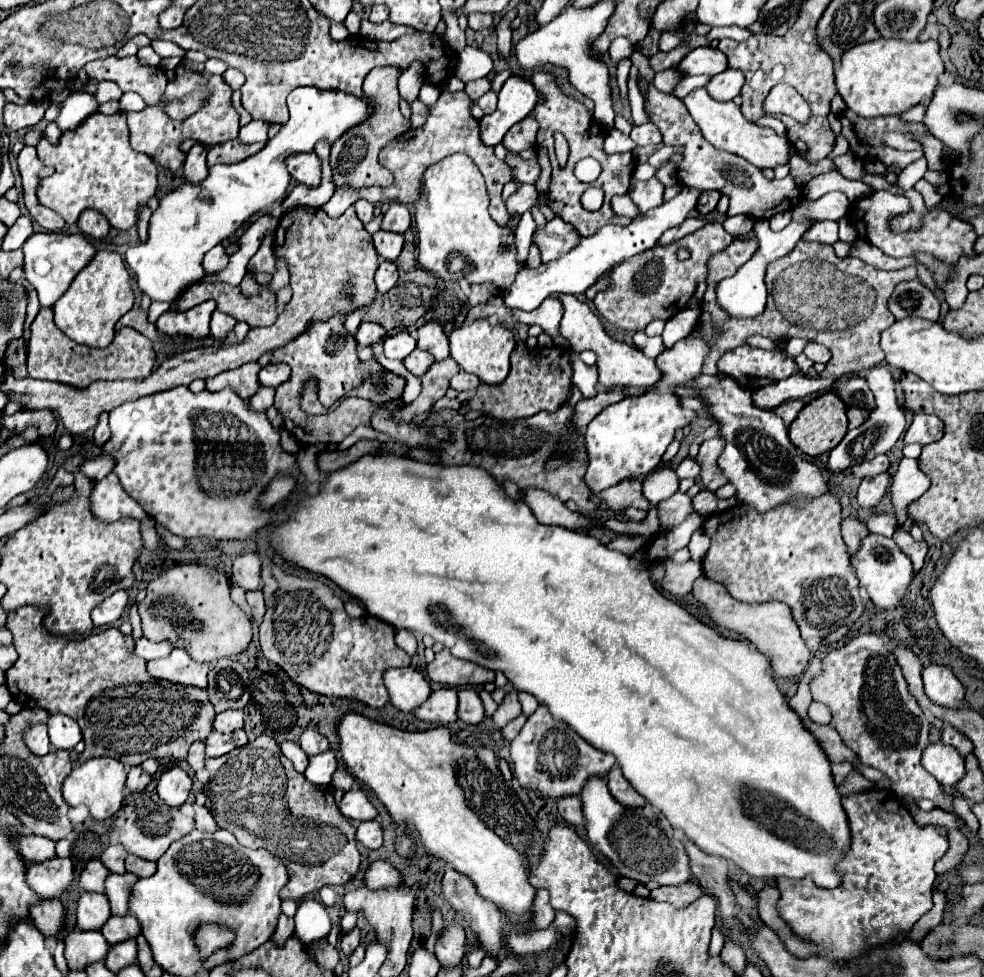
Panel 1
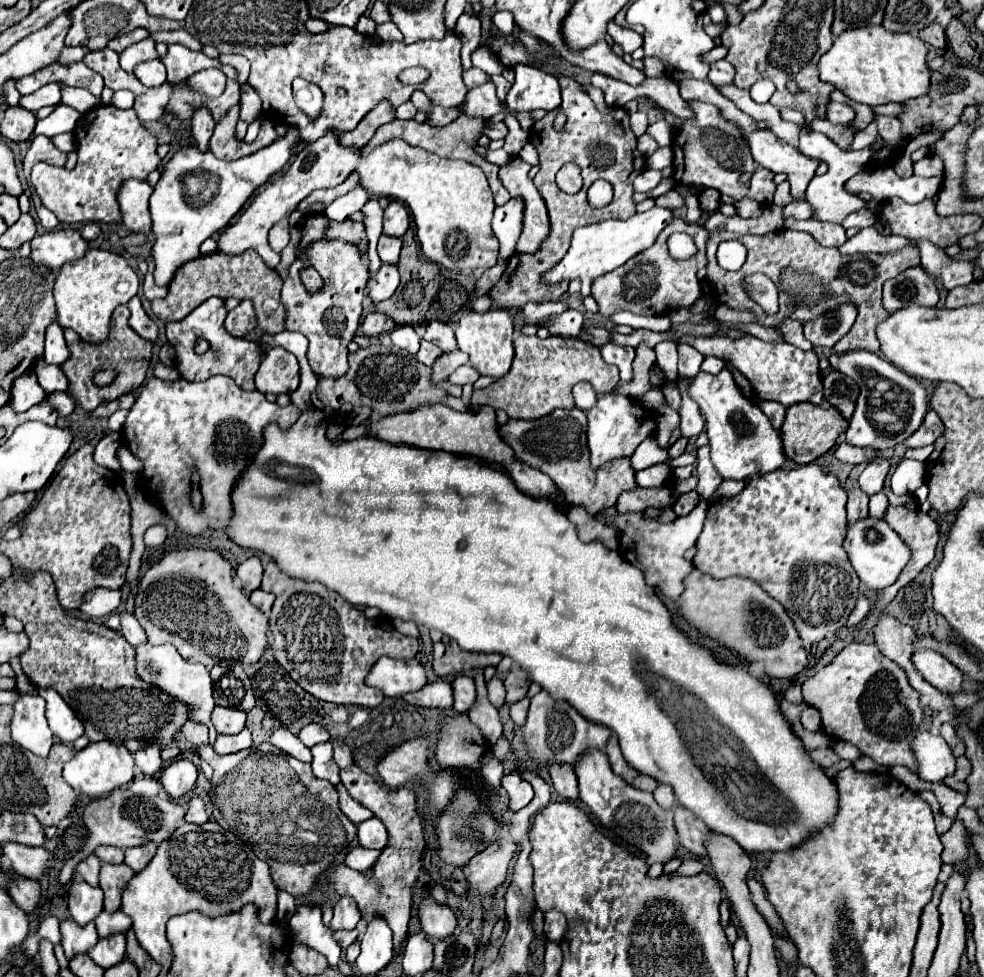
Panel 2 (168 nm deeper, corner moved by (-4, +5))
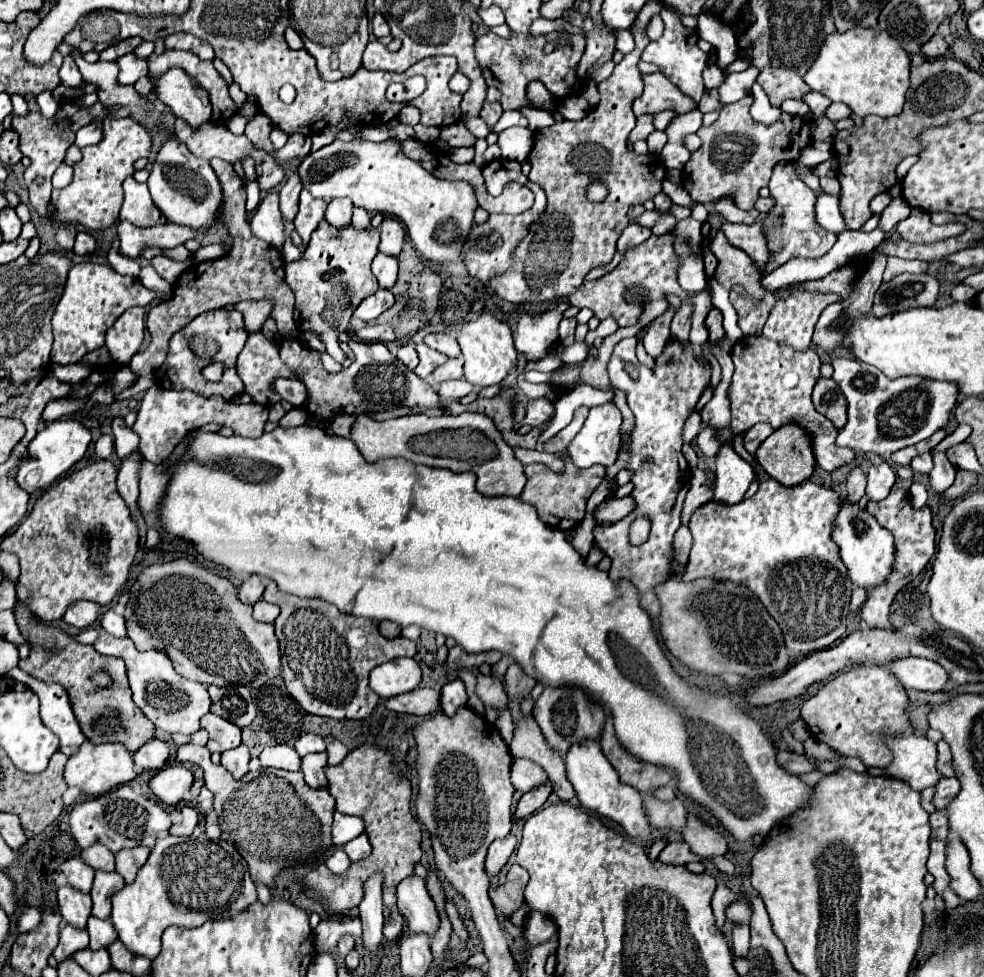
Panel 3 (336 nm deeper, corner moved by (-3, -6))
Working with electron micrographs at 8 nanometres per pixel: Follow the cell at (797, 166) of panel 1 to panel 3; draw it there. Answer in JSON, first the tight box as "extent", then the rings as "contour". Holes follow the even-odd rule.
{"extent":[698,90,720,114],"contour":[[[706,90],[698,108],[706,114],[706,112],[712,112],[712,110],[720,110],[720,102],[718,102],[718,90]]]}

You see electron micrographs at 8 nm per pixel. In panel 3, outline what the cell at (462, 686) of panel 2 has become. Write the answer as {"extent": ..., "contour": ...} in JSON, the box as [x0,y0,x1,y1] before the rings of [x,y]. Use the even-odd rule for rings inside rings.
{"extent":[440,680,468,716],"contour":[[[450,680],[442,686],[442,692],[440,692],[440,706],[442,706],[442,712],[452,716],[460,706],[466,706],[468,702],[468,696],[466,696],[466,688],[462,684],[462,680]]]}

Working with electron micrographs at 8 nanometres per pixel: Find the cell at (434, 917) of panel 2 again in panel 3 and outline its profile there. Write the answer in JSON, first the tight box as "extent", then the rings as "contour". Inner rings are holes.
{"extent":[396,874,438,936],"contour":[[[416,874],[404,878],[396,888],[396,896],[398,910],[408,922],[410,932],[424,932],[432,936],[438,928],[438,912],[424,880]]]}

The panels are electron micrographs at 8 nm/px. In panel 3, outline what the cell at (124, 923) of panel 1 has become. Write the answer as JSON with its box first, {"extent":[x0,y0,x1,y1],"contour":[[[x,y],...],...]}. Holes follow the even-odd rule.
{"extent":[86,916,118,950],"contour":[[[90,916],[86,930],[90,934],[90,944],[88,944],[90,950],[106,948],[110,942],[114,942],[118,938],[110,920],[98,920],[98,918]]]}

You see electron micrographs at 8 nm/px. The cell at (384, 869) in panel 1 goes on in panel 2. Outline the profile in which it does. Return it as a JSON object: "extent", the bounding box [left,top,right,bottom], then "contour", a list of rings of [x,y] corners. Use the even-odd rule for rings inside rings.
{"extent":[345,847,381,871],"contour":[[[355,847],[349,851],[349,855],[345,857],[345,865],[355,869],[355,871],[369,871],[375,863],[375,859],[379,859],[381,851],[379,849],[365,849],[365,847]]]}

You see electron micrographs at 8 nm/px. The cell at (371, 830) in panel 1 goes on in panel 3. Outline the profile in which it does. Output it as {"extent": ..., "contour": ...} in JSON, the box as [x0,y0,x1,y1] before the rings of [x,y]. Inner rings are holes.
{"extent":[342,834,372,862],"contour":[[[360,834],[358,838],[350,840],[348,844],[344,844],[344,846],[342,846],[342,850],[348,854],[348,858],[350,858],[352,862],[358,862],[358,860],[366,858],[366,856],[372,852],[372,848],[370,848],[370,842],[368,842],[368,836],[366,836],[366,834]]]}

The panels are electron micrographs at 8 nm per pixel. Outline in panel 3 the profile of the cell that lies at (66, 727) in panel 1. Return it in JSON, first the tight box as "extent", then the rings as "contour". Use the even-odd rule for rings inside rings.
{"extent":[8,668,86,748],"contour":[[[12,668],[8,672],[8,676],[30,686],[36,692],[36,696],[40,698],[42,722],[60,738],[60,746],[78,748],[86,740],[86,736],[82,734],[78,720],[72,712],[66,688],[62,688],[60,684],[54,684],[54,682],[42,682],[42,680],[26,674],[20,668]]]}

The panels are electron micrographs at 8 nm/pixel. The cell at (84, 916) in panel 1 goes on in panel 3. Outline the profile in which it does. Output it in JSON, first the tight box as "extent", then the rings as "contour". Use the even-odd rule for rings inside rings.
{"extent":[58,886,92,928],"contour":[[[62,886],[58,890],[58,908],[62,918],[74,928],[86,928],[86,920],[92,910],[90,894],[82,894],[72,886]]]}

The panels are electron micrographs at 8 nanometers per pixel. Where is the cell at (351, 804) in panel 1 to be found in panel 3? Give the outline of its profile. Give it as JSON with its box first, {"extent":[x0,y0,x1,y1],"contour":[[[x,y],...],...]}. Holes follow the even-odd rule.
{"extent":[332,812,364,846],"contour":[[[334,812],[334,824],[332,824],[332,838],[336,846],[342,846],[350,842],[352,838],[360,836],[364,830],[364,822],[358,816],[346,816],[340,812]]]}

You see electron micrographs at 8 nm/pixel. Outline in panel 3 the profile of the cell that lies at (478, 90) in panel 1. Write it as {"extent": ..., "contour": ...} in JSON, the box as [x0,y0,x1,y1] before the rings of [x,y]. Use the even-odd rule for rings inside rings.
{"extent":[450,72,470,94],"contour":[[[456,72],[456,74],[452,76],[452,80],[450,80],[450,90],[452,90],[452,92],[464,94],[464,92],[468,90],[468,86],[470,86],[470,82],[468,82],[468,78],[466,78],[462,72]]]}

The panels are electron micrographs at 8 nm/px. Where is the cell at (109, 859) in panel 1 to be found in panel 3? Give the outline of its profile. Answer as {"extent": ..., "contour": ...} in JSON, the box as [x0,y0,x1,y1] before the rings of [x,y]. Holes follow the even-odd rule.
{"extent":[80,844,114,872],"contour":[[[94,844],[90,848],[84,848],[80,858],[92,866],[94,870],[106,870],[106,872],[112,872],[114,870],[114,854],[102,846],[102,844]]]}

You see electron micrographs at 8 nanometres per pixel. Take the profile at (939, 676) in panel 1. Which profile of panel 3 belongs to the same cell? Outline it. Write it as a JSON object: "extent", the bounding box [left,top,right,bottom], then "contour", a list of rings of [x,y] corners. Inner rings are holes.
{"extent":[892,658,948,692],"contour":[[[900,658],[892,662],[892,674],[906,686],[922,692],[940,692],[948,686],[946,670],[928,658]]]}

